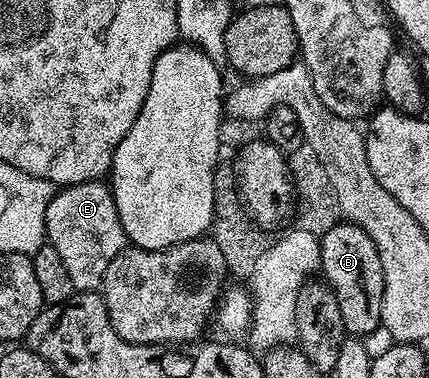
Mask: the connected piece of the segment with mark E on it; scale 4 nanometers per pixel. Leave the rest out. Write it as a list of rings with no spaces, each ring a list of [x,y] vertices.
[[[86,181],[60,188],[45,207],[46,244],[53,246],[65,262],[76,291],[95,291],[102,286],[109,263],[128,244],[110,184]]]

